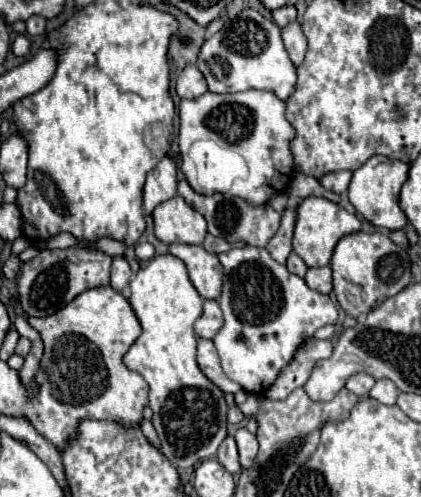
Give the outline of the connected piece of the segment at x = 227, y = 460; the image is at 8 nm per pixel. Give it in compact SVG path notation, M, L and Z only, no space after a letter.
M226 437L218 449L218 461L226 467L226 471L230 473L240 473L242 467L238 463L238 449L236 449L236 441L234 437Z

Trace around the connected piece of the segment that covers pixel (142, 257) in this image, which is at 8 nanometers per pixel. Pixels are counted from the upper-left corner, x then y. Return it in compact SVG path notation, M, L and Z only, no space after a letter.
M148 242L138 243L134 247L134 251L135 251L136 257L140 261L150 260L152 259L152 257L155 256L154 248Z

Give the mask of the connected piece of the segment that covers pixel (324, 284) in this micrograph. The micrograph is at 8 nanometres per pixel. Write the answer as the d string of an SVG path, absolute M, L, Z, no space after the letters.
M316 267L316 269L308 269L306 277L304 277L306 285L318 293L328 295L332 291L332 269L326 267Z

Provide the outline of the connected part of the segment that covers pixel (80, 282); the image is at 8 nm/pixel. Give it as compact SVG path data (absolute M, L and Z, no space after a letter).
M82 247L42 249L38 257L22 265L20 275L16 279L16 293L18 293L20 305L26 315L34 315L34 317L52 315L60 311L62 307L66 307L82 291L108 285L110 265L112 265L112 257L100 251L96 253Z

